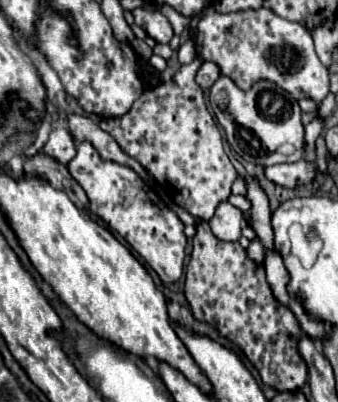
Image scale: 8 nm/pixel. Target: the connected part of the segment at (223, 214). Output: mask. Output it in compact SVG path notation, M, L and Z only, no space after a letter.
M220 202L216 214L210 220L210 228L220 240L238 240L242 222L244 218L238 208L234 208L230 202Z

